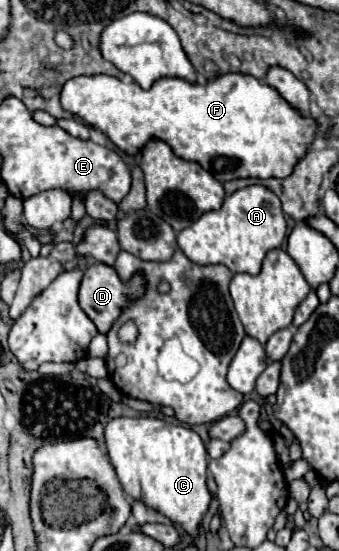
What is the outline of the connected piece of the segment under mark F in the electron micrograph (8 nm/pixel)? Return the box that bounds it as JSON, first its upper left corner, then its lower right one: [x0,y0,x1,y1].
[60,73,318,183]

